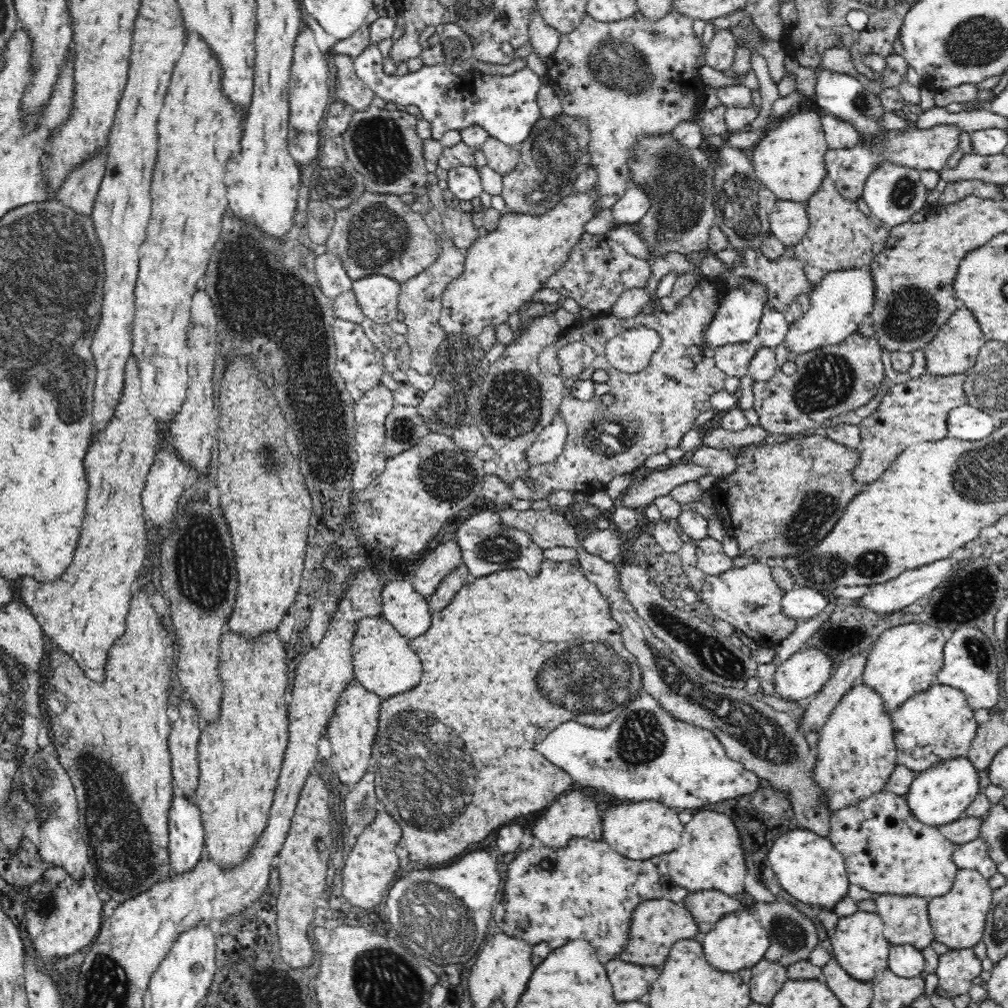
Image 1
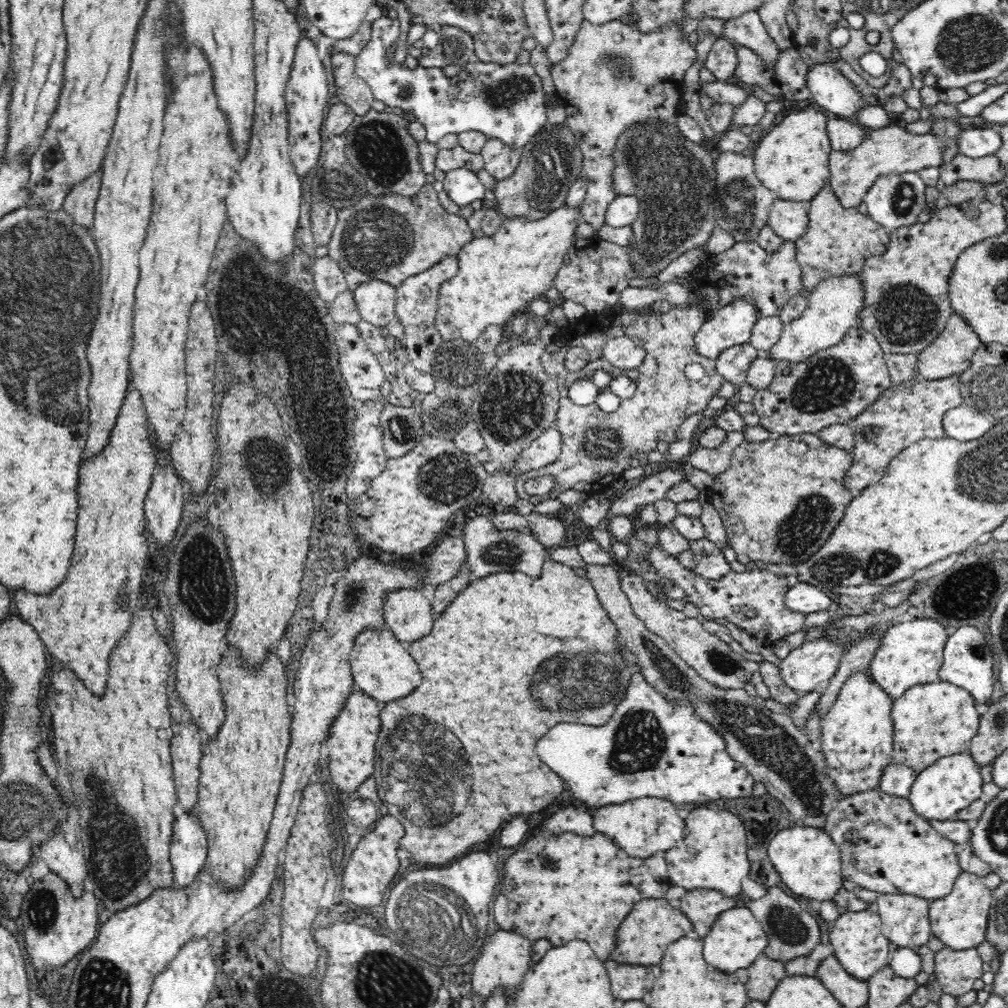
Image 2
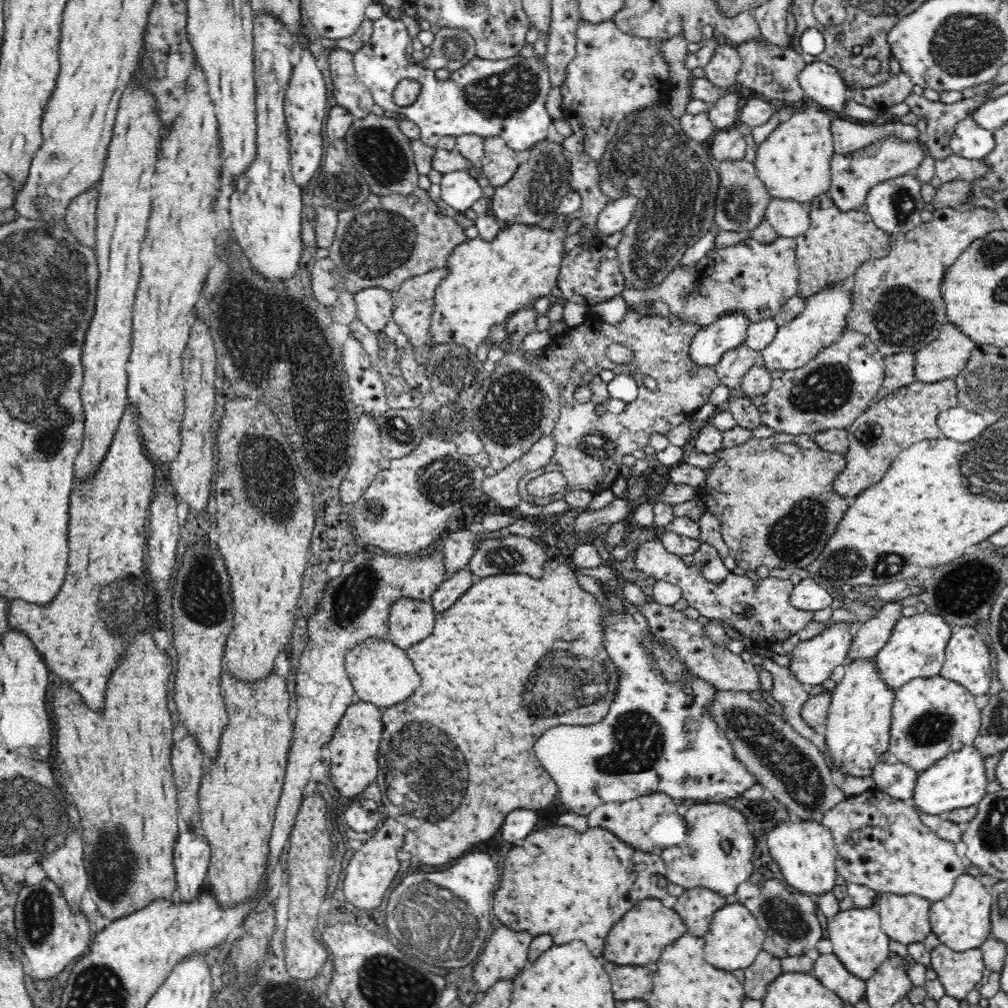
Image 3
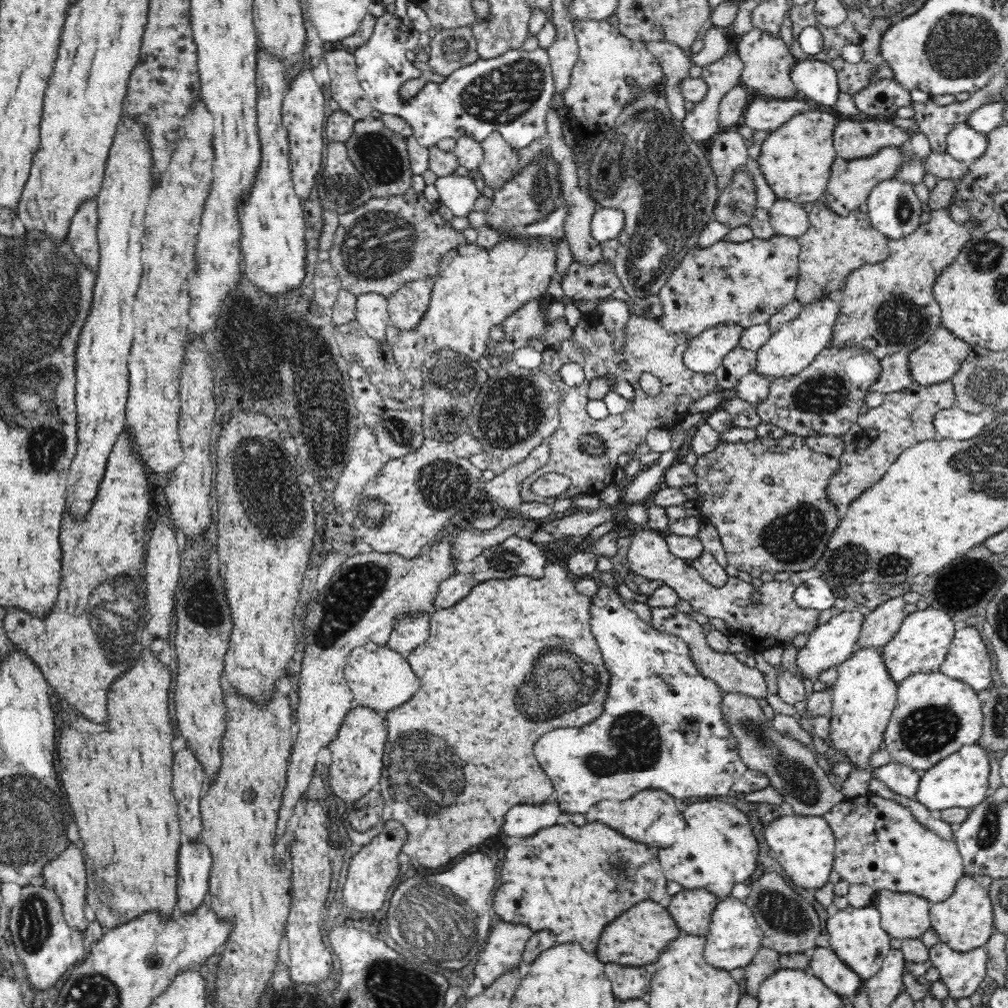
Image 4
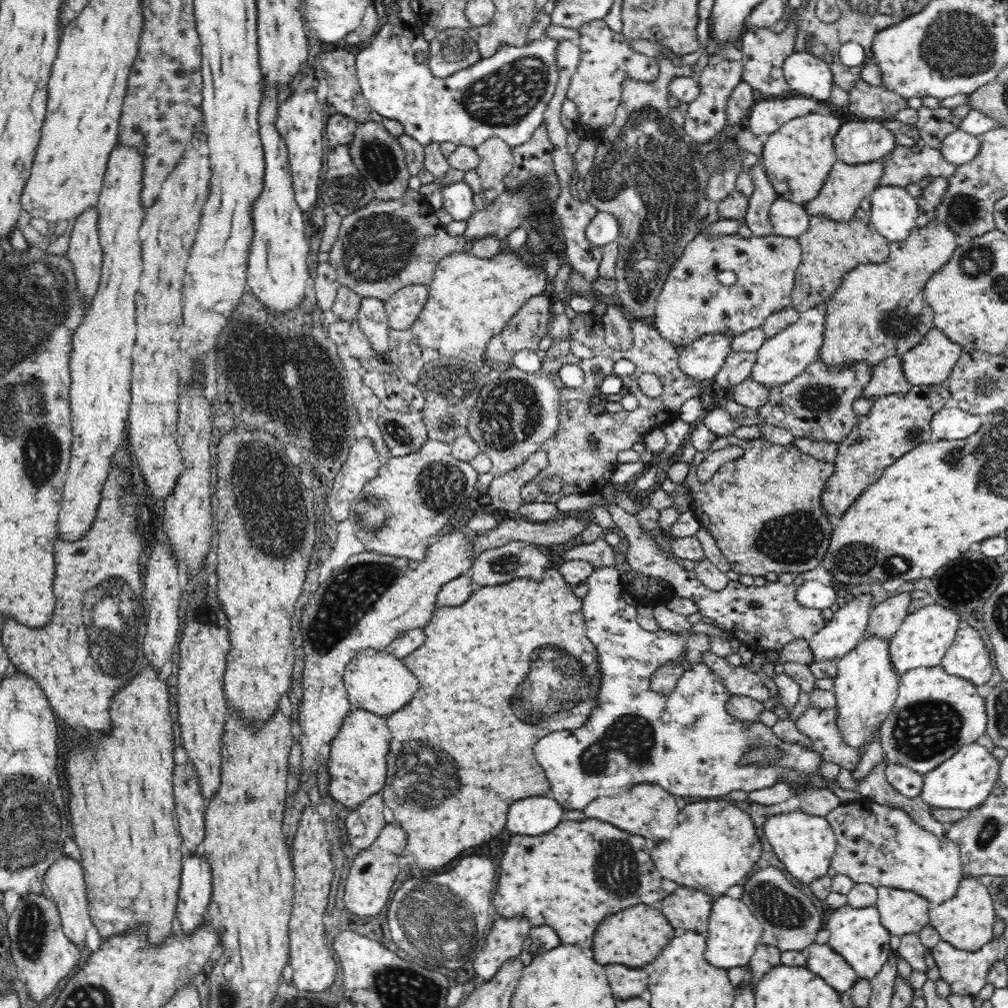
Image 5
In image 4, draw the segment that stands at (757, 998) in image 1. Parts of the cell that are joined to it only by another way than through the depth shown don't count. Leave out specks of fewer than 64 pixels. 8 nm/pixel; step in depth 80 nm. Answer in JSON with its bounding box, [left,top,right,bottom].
[744,947,781,998]

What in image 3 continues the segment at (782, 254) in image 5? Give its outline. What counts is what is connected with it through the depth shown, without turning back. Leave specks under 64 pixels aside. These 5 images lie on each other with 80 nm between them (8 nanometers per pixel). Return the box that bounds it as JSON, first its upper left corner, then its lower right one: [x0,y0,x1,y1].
[621,237,800,328]

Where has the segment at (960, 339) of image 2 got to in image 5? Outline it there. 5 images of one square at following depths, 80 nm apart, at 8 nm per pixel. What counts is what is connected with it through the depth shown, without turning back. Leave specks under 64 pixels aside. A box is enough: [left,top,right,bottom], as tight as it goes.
[901,326,965,386]

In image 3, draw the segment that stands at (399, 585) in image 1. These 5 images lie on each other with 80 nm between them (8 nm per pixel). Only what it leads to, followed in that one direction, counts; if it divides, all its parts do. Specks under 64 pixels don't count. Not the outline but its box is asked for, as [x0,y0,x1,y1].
[387,596,435,650]

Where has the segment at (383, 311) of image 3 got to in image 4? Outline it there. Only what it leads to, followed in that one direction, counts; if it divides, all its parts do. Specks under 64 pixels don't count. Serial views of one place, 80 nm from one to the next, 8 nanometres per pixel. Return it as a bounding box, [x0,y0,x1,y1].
[356,291,390,341]

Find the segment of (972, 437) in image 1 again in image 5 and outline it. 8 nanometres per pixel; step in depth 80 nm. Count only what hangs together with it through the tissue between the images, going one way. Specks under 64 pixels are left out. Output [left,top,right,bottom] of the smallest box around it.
[930,407,982,440]

